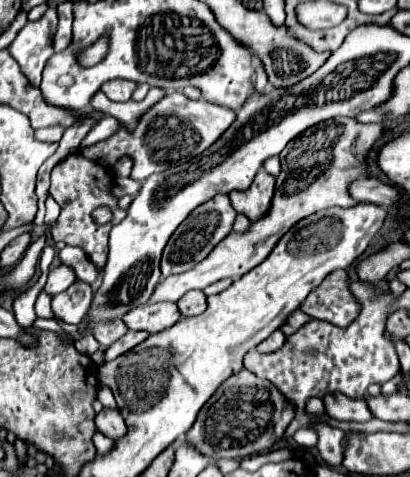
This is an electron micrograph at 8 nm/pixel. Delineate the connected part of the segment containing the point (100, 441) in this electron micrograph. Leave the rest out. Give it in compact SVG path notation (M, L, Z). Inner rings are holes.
M97 431L97 433L93 435L93 445L97 447L97 453L103 455L103 453L111 451L111 447L113 447L113 439L109 439L109 437L105 437L101 431Z

